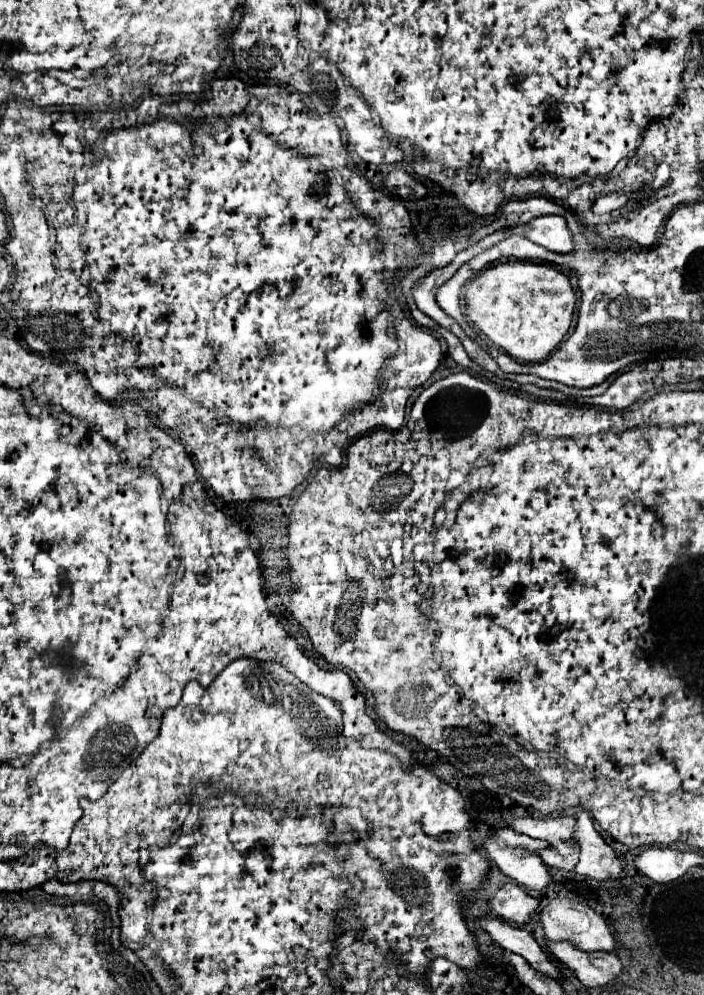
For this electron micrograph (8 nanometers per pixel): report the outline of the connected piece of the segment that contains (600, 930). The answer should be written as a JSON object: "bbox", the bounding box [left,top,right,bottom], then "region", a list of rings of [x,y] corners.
{"bbox":[540,898,618,952],"region":[[[576,898],[552,900],[548,904],[548,908],[544,908],[540,912],[540,918],[542,918],[542,926],[546,930],[548,940],[554,940],[554,942],[568,940],[582,952],[616,952],[618,950],[616,940],[614,940],[608,924],[606,924],[606,920],[598,912],[594,912],[592,908],[588,908],[586,904],[582,904]]]}

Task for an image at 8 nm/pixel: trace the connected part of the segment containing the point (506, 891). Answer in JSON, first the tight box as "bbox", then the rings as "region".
{"bbox":[490,884,540,924],"region":[[[506,884],[490,900],[492,914],[516,924],[528,924],[530,916],[538,910],[538,904],[540,902],[518,884]]]}

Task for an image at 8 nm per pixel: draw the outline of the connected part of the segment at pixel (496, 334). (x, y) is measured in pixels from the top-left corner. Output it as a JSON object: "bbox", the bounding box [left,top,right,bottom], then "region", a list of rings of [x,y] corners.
{"bbox":[466,262,576,362],"region":[[[504,262],[486,268],[466,286],[466,316],[498,348],[522,362],[540,362],[566,336],[576,296],[570,278],[538,262]]]}

